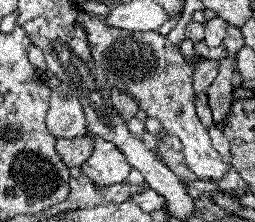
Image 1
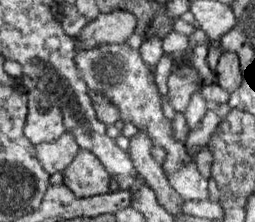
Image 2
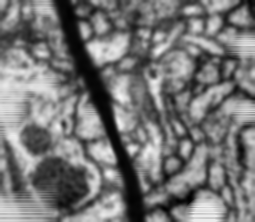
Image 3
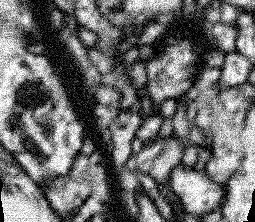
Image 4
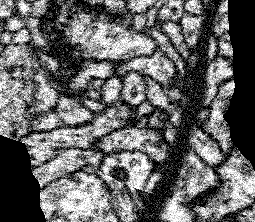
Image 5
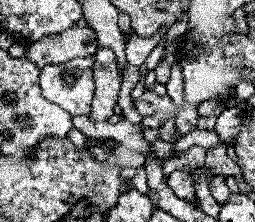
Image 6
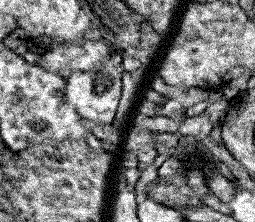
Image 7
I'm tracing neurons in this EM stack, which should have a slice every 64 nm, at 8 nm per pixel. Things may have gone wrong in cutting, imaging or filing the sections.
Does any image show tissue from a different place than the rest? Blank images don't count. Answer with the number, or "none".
none

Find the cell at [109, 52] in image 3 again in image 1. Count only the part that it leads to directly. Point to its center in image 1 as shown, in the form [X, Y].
[142, 15]

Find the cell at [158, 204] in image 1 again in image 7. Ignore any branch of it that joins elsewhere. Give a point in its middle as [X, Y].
[153, 218]

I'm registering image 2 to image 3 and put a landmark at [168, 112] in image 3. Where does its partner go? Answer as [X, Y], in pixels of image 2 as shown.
[160, 100]

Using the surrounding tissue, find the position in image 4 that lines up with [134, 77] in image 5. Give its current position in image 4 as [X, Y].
[125, 93]

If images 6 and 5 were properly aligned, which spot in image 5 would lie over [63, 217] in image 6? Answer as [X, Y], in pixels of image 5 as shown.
[200, 152]

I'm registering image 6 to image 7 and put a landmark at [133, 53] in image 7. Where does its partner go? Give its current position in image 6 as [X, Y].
[109, 46]

